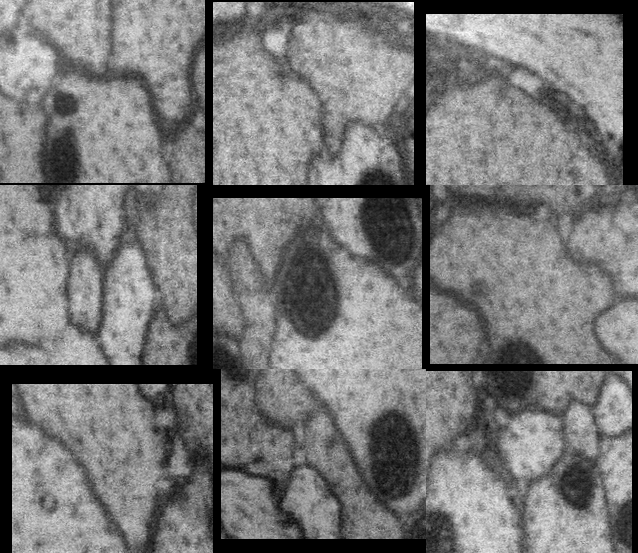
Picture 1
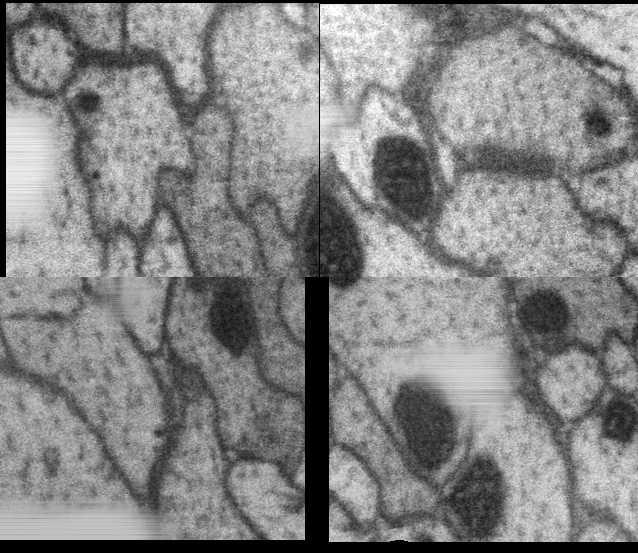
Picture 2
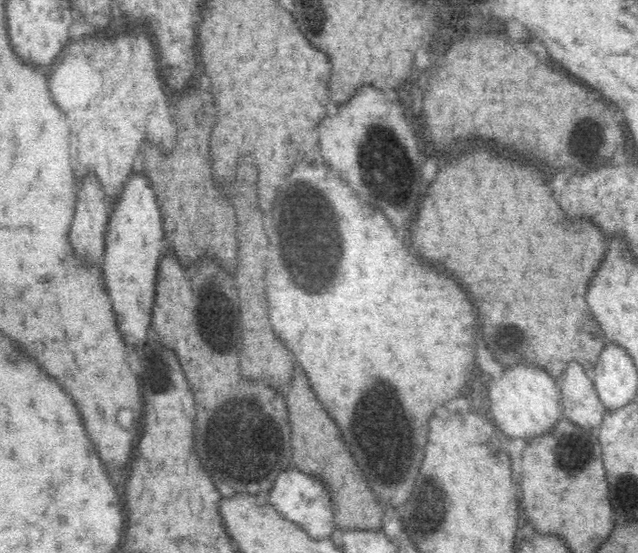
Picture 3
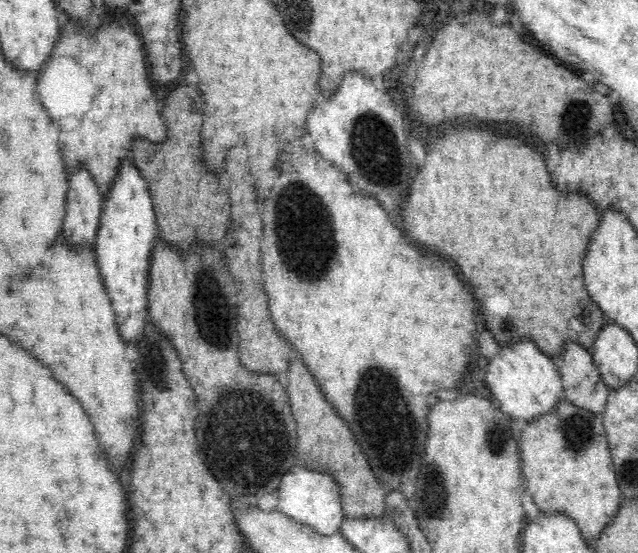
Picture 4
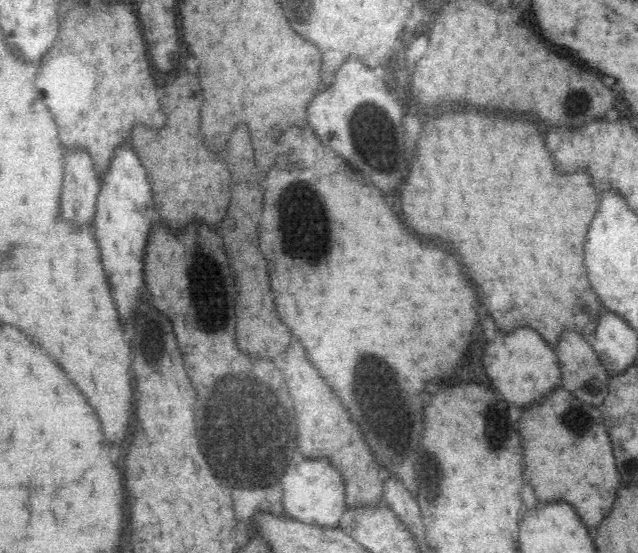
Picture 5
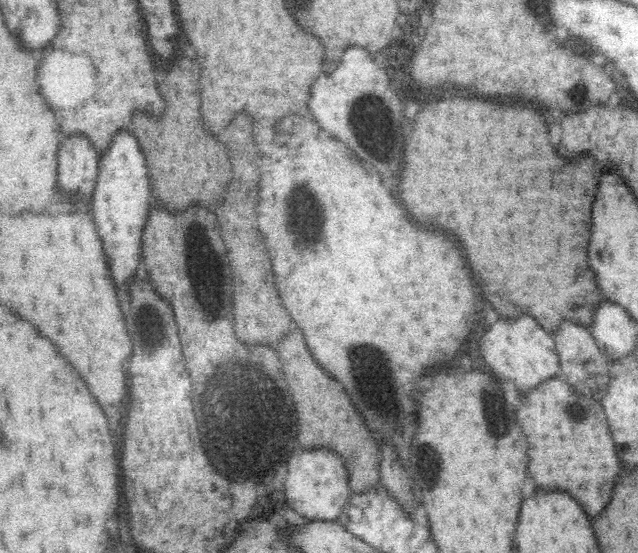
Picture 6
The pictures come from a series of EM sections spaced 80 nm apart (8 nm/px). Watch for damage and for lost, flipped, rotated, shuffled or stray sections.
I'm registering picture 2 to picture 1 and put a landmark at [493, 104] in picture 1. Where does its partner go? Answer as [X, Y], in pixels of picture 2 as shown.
[514, 63]

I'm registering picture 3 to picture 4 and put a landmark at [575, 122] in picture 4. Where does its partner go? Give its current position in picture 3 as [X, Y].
[585, 131]

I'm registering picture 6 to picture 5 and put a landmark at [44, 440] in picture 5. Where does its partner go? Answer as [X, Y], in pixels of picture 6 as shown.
[44, 440]

